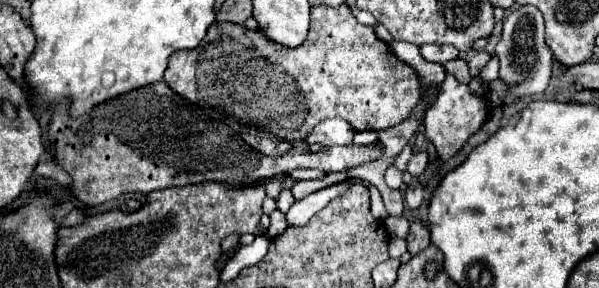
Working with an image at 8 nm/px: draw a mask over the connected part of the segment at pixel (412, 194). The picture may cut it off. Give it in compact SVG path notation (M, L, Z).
M412 178L412 182L408 184L408 190L406 190L406 204L410 210L416 210L420 204L422 204L422 198L424 198L424 192L422 192L422 186L418 182L418 178Z

